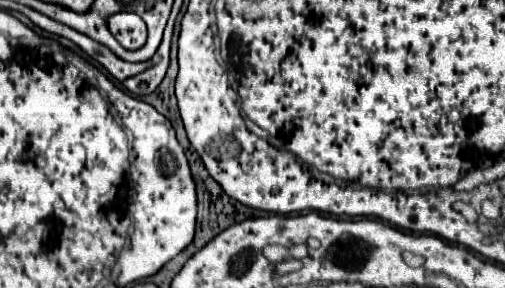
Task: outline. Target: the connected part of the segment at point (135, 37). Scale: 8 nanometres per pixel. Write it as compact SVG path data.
M116 16L110 18L108 28L116 36L116 40L126 48L126 50L138 50L146 42L146 24L138 20L138 16L124 16L122 22L116 22Z

